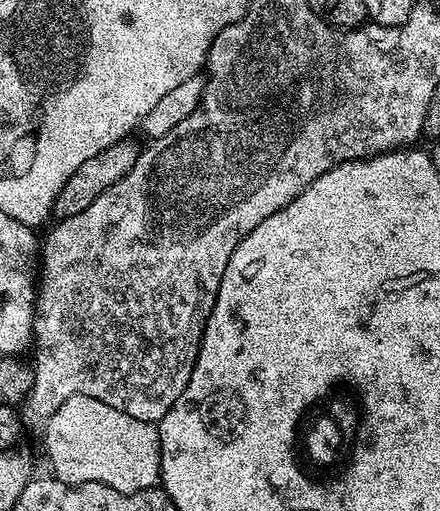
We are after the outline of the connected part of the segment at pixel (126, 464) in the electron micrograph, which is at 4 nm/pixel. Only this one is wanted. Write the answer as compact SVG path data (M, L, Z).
M74 393L51 413L43 429L51 472L62 483L101 481L119 493L137 493L160 485L160 430L151 421L134 419L134 415L126 415L90 395Z

